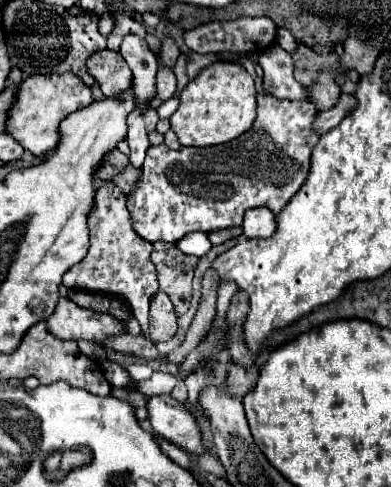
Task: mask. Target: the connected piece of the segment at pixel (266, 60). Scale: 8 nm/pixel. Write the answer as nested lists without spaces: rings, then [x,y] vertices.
[[[272,44],[268,50],[260,54],[260,66],[264,70],[266,94],[286,100],[306,98],[306,88],[300,86],[292,76],[294,72],[292,56],[286,50],[282,50],[278,44]]]

